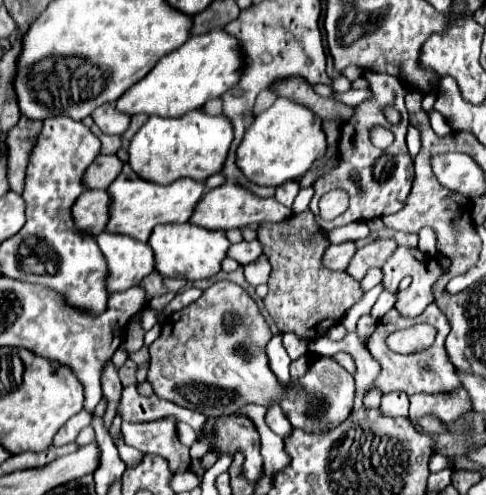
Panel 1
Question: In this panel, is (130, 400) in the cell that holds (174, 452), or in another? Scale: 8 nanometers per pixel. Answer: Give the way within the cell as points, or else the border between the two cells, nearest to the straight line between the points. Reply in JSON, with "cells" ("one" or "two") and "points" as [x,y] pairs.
{"cells":"two","points":[[123,422],[131,422],[136,424],[148,423],[151,421],[158,421],[159,419],[164,419],[170,416],[174,417],[178,422]]}

